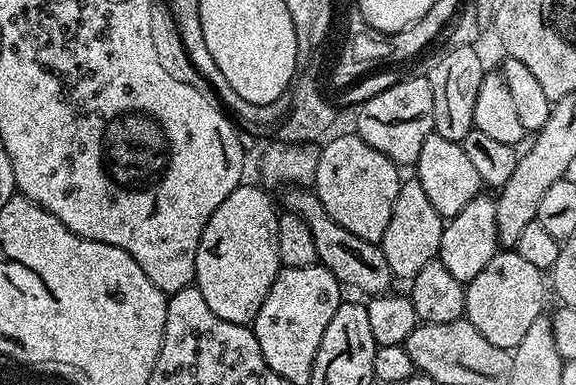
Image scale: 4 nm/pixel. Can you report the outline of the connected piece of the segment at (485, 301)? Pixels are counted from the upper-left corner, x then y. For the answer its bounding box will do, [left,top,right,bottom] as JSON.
[465,248,548,351]

